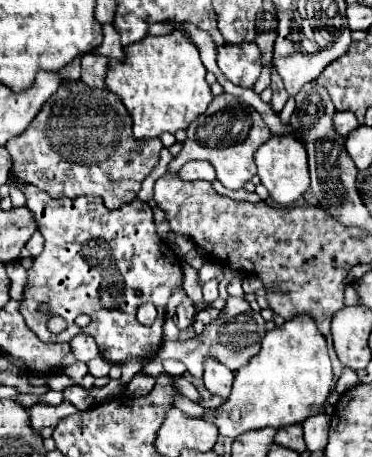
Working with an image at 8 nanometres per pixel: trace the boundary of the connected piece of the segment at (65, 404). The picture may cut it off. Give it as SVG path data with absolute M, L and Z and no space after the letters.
M62 401L60 405L46 405L46 403L40 403L40 405L34 405L28 409L30 411L30 417L32 417L32 427L44 437L52 437L52 431L54 431L54 425L58 425L58 421L62 421L64 417L76 413L78 409L70 403L70 401Z

